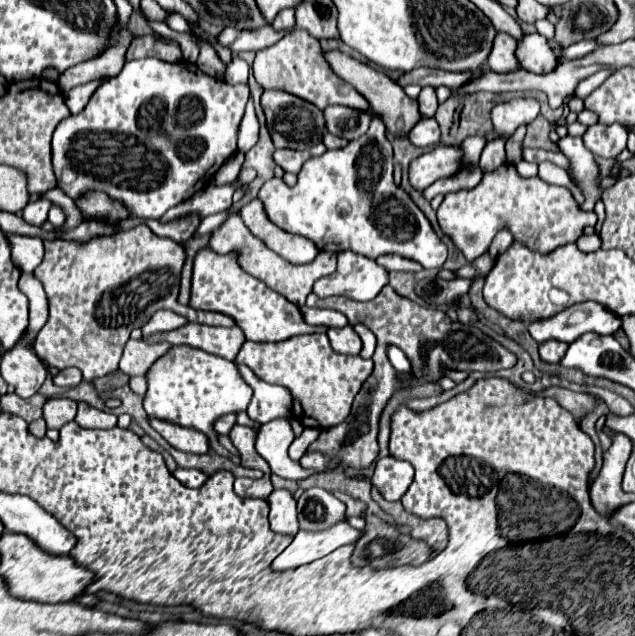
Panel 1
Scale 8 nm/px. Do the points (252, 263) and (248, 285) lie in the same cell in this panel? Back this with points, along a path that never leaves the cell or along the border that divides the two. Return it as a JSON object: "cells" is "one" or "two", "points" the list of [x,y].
{"cells":"two","points":[[226,255],[236,253],[240,268],[243,268],[244,272],[264,282],[268,288],[275,292]]}

